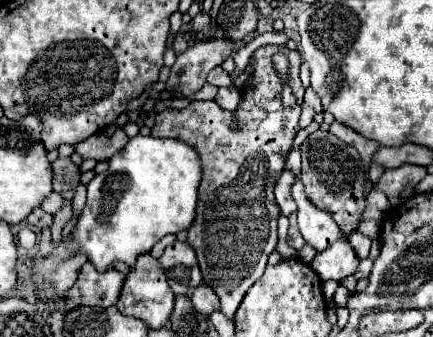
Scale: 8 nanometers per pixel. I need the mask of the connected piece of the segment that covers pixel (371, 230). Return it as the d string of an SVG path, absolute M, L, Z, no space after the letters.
M373 220L364 221L360 223L357 228L361 233L366 234L372 240L377 240L380 235L380 225Z

